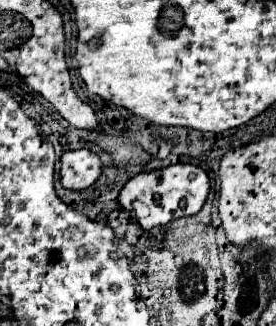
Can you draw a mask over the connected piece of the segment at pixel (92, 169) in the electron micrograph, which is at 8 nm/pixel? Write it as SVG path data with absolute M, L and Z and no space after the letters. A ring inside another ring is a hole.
M89 149L65 151L61 155L61 185L81 191L91 187L101 175L101 159Z

